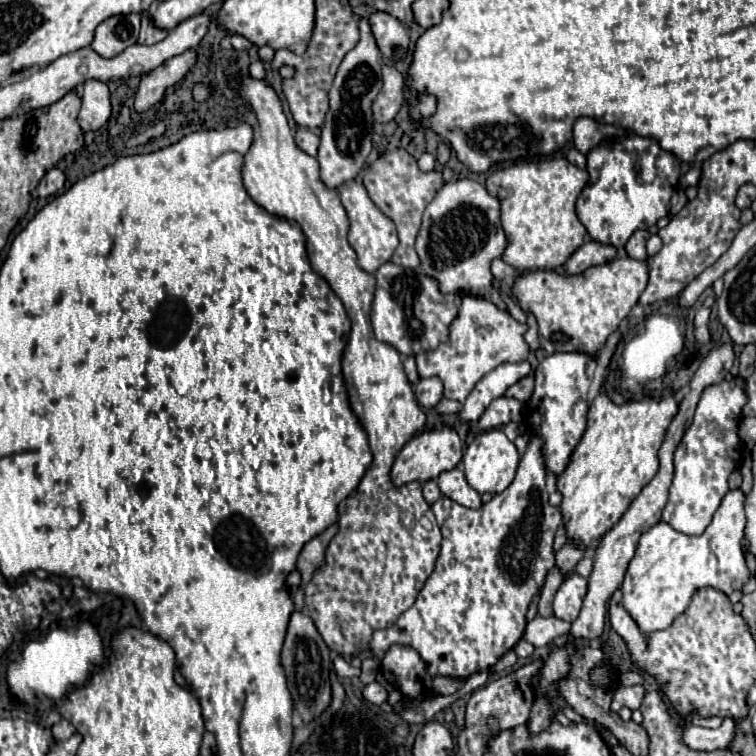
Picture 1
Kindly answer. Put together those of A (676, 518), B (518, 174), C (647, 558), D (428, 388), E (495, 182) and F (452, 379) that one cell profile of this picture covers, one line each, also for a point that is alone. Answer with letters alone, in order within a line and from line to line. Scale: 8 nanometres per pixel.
A
B E
C
D
F

